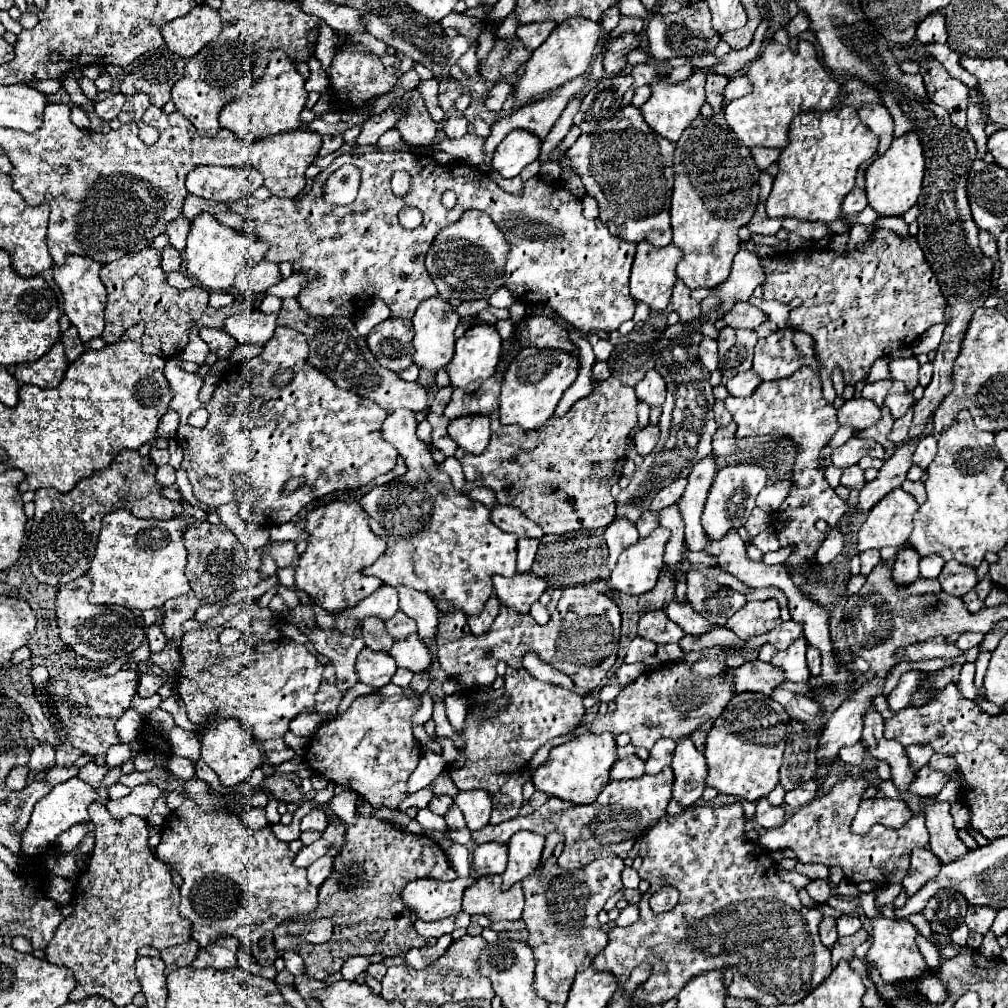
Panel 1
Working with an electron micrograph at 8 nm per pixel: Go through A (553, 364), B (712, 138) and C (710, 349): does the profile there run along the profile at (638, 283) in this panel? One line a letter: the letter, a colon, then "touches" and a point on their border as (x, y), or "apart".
A: apart
B: touches (679, 260)
C: apart

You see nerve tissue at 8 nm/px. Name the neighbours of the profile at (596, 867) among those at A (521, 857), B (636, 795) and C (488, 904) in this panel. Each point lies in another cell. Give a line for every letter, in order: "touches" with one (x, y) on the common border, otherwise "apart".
A: touches (529, 875)
B: touches (592, 861)
C: touches (524, 899)

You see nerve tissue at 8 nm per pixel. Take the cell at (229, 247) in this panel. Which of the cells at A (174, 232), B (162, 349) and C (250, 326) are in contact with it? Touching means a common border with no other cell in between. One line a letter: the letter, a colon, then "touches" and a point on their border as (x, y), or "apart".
A: touches (187, 236)
B: touches (203, 287)
C: apart

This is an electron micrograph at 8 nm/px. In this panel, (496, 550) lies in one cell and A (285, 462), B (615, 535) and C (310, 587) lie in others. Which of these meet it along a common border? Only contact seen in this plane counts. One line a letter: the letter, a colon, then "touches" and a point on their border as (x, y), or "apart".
A: touches (385, 438)
B: apart
C: touches (375, 535)

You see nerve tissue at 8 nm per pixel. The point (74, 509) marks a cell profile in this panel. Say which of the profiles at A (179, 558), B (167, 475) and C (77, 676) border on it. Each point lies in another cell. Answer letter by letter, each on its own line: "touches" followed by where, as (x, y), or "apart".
A: touches (133, 515)
B: touches (156, 479)
C: apart

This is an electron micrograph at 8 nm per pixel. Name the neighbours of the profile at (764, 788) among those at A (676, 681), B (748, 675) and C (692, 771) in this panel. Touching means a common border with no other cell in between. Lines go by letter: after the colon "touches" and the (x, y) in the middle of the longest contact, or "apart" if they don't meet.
A: touches (726, 705)
B: touches (754, 692)
C: touches (706, 767)

